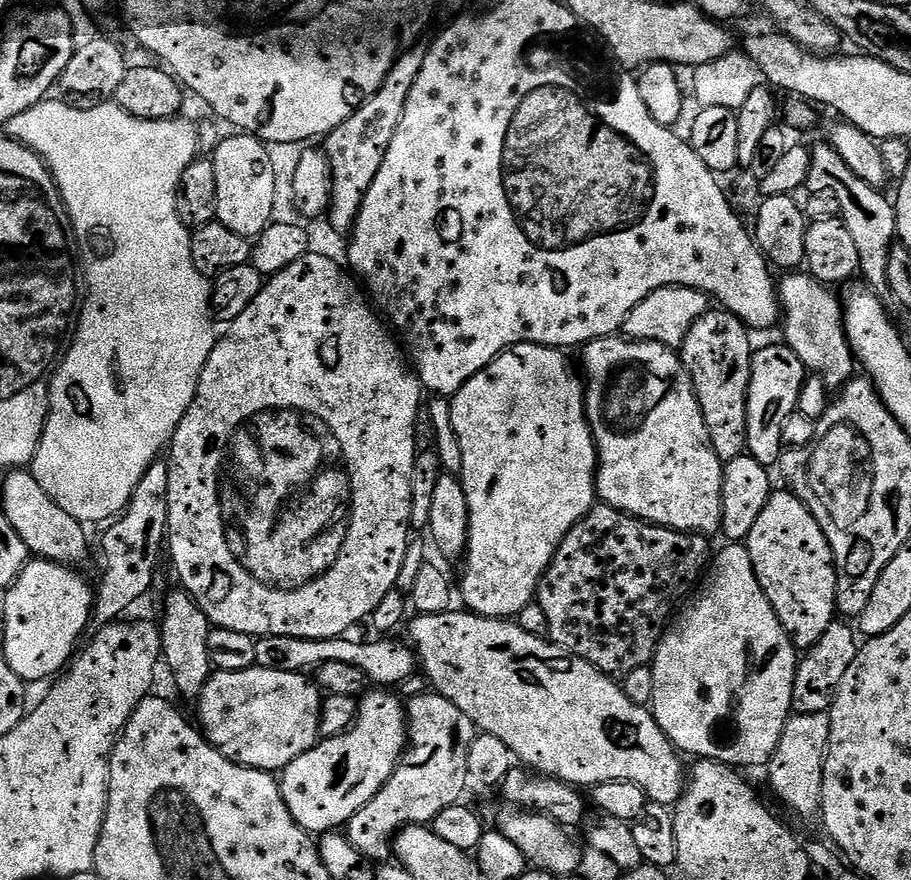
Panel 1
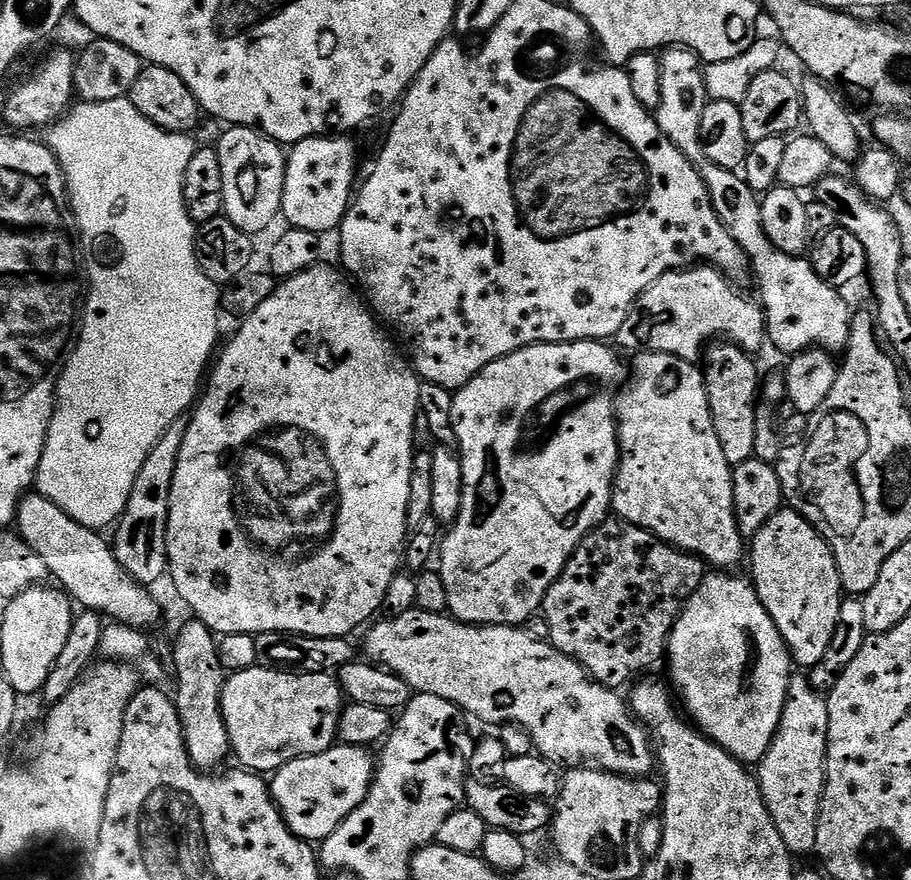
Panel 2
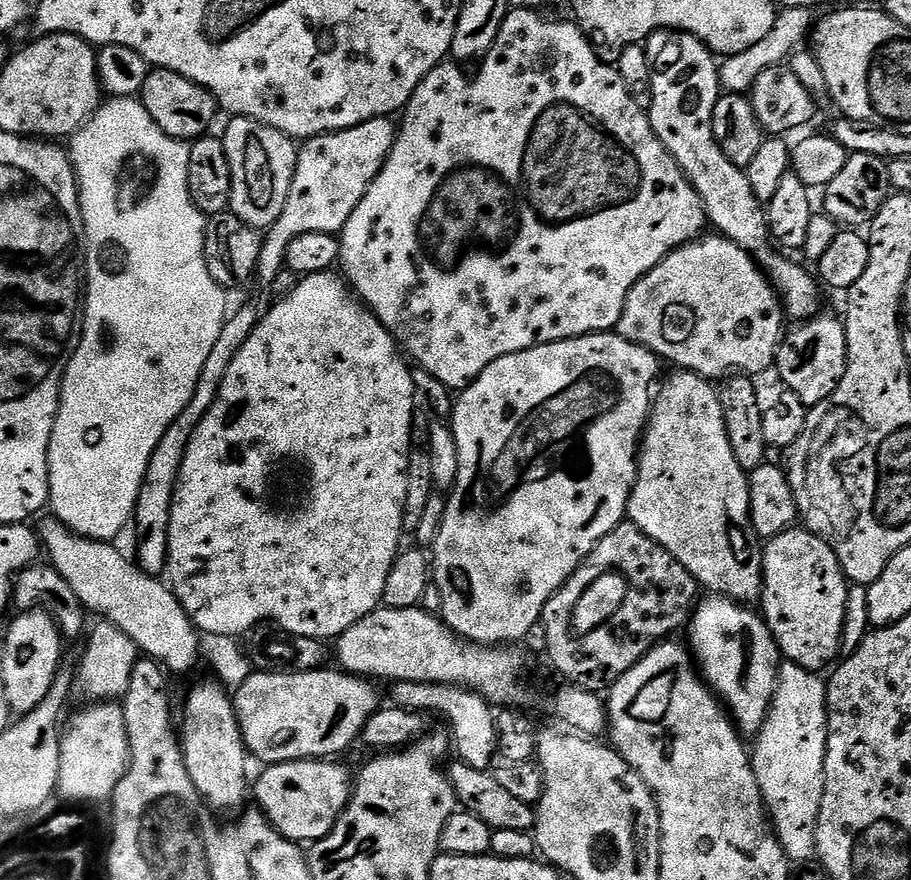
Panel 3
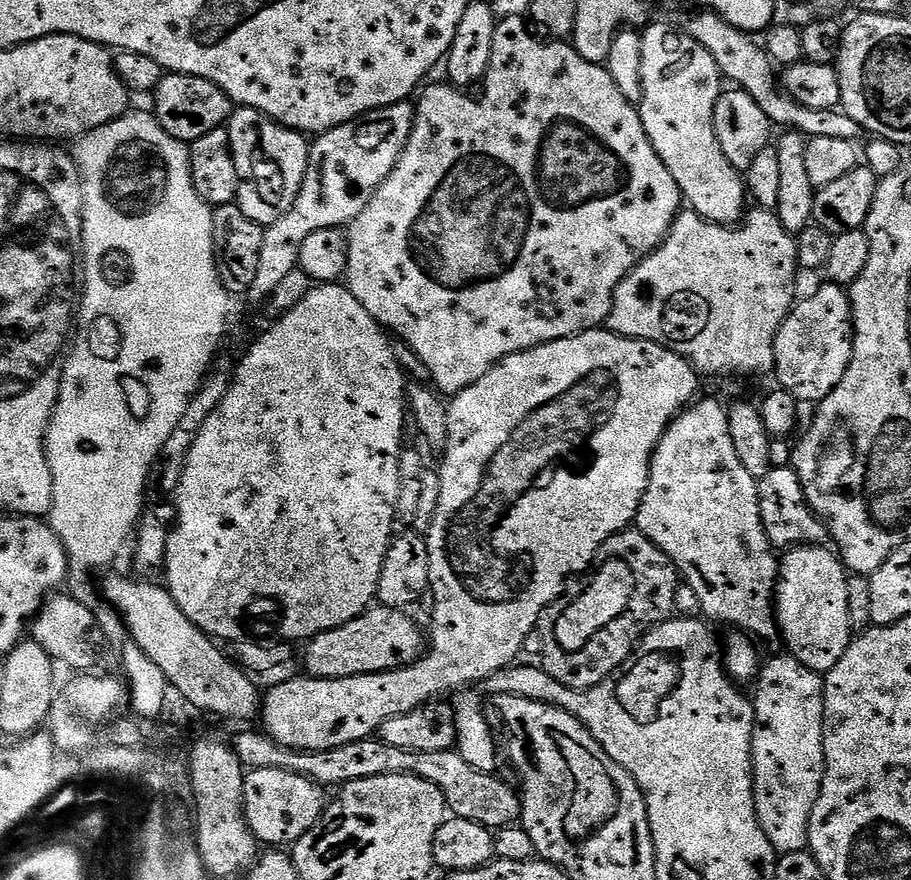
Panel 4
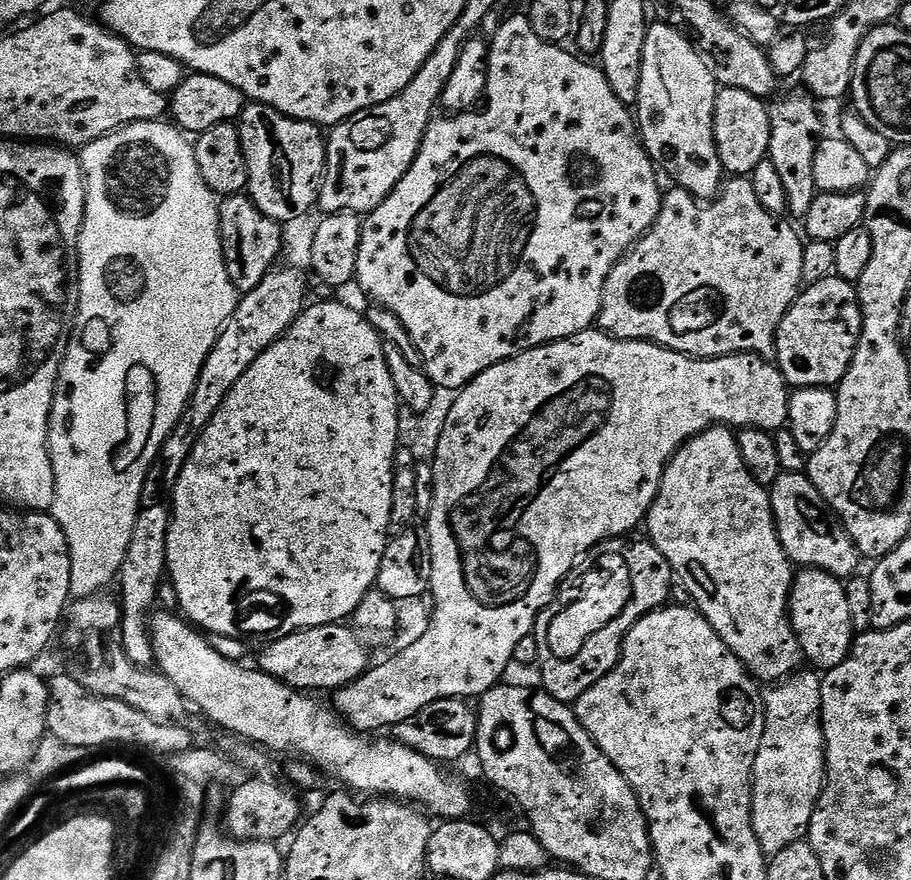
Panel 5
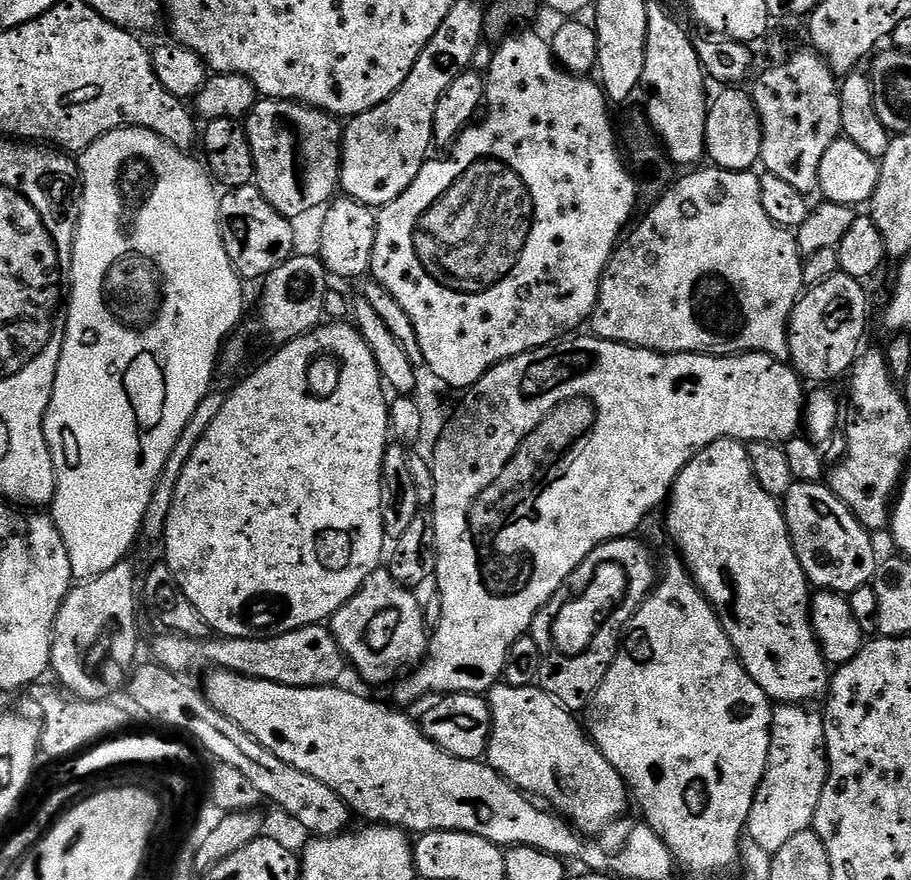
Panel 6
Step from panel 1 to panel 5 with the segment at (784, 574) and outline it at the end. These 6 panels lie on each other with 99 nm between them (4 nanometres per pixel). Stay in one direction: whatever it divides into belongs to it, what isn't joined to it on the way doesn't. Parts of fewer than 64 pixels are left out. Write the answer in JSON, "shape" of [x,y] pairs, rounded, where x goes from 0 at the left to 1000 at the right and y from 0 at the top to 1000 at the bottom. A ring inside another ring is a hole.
{"shape":[[[878,645],[873,651],[869,661],[869,677],[865,682],[865,701],[869,705],[872,720],[876,725],[878,736],[883,740],[883,750],[892,760],[908,761],[920,757],[930,748],[931,740],[935,738],[937,715],[933,702],[933,689],[929,684],[928,660],[921,655],[913,655],[900,645]]]}

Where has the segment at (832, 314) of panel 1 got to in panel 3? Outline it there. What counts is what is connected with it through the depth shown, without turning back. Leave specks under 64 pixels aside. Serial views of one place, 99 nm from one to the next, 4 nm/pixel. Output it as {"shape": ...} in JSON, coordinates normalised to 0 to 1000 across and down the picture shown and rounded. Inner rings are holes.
{"shape":[[[737,34],[712,41],[709,58],[712,74],[718,75],[714,86],[716,123],[710,124],[711,138],[716,140],[718,152],[727,161],[727,166],[731,166],[731,170],[744,184],[751,201],[760,209],[760,215],[768,222],[776,253],[780,258],[783,255],[786,258],[783,260],[789,267],[805,273],[830,294],[830,299],[839,306],[840,314],[852,328],[866,365],[881,366],[901,358],[901,324],[897,315],[892,310],[891,315],[881,305],[881,299],[873,300],[872,297],[855,291],[861,289],[845,276],[843,242],[840,233],[828,220],[820,194],[806,189],[806,184],[801,184],[801,180],[793,175],[784,157],[784,120],[793,108],[787,65],[766,42],[759,41],[756,36]]]}

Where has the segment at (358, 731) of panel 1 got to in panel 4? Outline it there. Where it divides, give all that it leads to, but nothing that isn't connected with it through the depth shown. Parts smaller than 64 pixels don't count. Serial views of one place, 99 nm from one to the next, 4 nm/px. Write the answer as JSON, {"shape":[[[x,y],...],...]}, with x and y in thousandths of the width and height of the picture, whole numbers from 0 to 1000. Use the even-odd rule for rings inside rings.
{"shape":[[[278,873],[268,884],[268,928],[272,931],[272,941],[286,960],[319,961],[355,927],[358,917],[356,900],[352,892],[322,877]]]}

